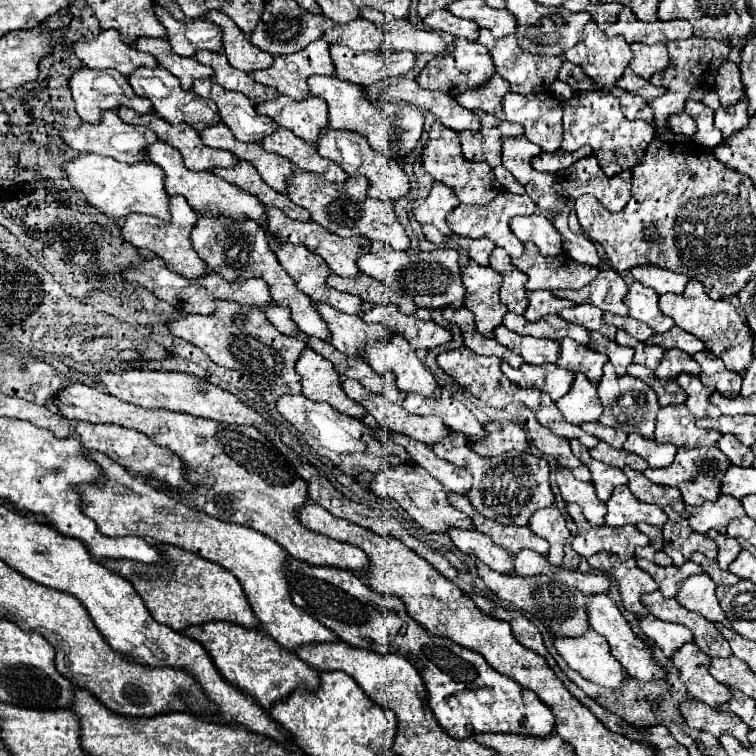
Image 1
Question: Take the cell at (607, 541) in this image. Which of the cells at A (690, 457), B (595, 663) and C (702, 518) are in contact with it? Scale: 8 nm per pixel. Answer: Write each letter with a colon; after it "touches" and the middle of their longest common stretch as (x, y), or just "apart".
A: apart
B: apart
C: apart

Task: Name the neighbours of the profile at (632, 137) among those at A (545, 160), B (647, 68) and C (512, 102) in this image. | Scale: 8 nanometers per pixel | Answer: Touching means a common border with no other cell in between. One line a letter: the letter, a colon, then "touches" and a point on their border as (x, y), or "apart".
A: touches (578, 148)
B: apart
C: touches (561, 125)

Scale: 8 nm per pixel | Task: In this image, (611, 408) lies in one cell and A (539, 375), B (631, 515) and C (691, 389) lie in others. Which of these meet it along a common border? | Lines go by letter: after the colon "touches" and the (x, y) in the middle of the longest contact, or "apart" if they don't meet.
A: apart
B: apart
C: apart

